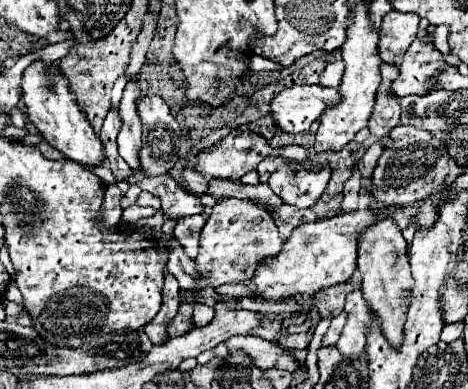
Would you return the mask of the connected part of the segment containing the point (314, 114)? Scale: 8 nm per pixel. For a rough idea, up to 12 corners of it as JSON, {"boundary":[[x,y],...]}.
{"boundary":[[293,85],[275,95],[271,117],[281,131],[301,133],[337,89]]}

